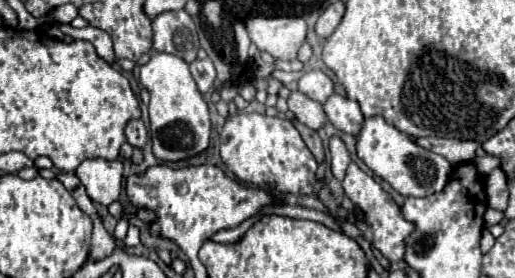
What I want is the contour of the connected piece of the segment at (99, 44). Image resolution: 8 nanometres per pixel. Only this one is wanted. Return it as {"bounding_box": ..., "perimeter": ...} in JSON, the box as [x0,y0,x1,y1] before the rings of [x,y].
{"bounding_box":[57,23,115,63],"perimeter":[[[59,23],[57,27],[59,27],[65,35],[73,37],[73,39],[85,39],[85,41],[87,41],[87,37],[89,37],[89,41],[93,39],[93,45],[95,45],[95,49],[97,49],[97,55],[99,55],[101,59],[105,59],[107,63],[115,63],[113,43],[111,43],[111,37],[109,37],[105,31],[101,31],[101,29],[97,29],[97,27],[75,29],[75,27],[65,25],[65,23]]]}

